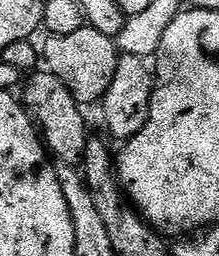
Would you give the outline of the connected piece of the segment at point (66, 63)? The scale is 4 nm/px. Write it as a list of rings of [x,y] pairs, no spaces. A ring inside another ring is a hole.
[[[84,27],[73,31],[73,35],[60,37],[48,36],[47,42],[41,45],[41,61],[46,72],[57,75],[65,87],[69,87],[79,102],[84,106],[102,102],[103,96],[109,91],[109,83],[113,83],[113,71],[117,71],[117,63],[121,56],[115,50],[116,42],[109,35],[101,35],[101,31]]]

